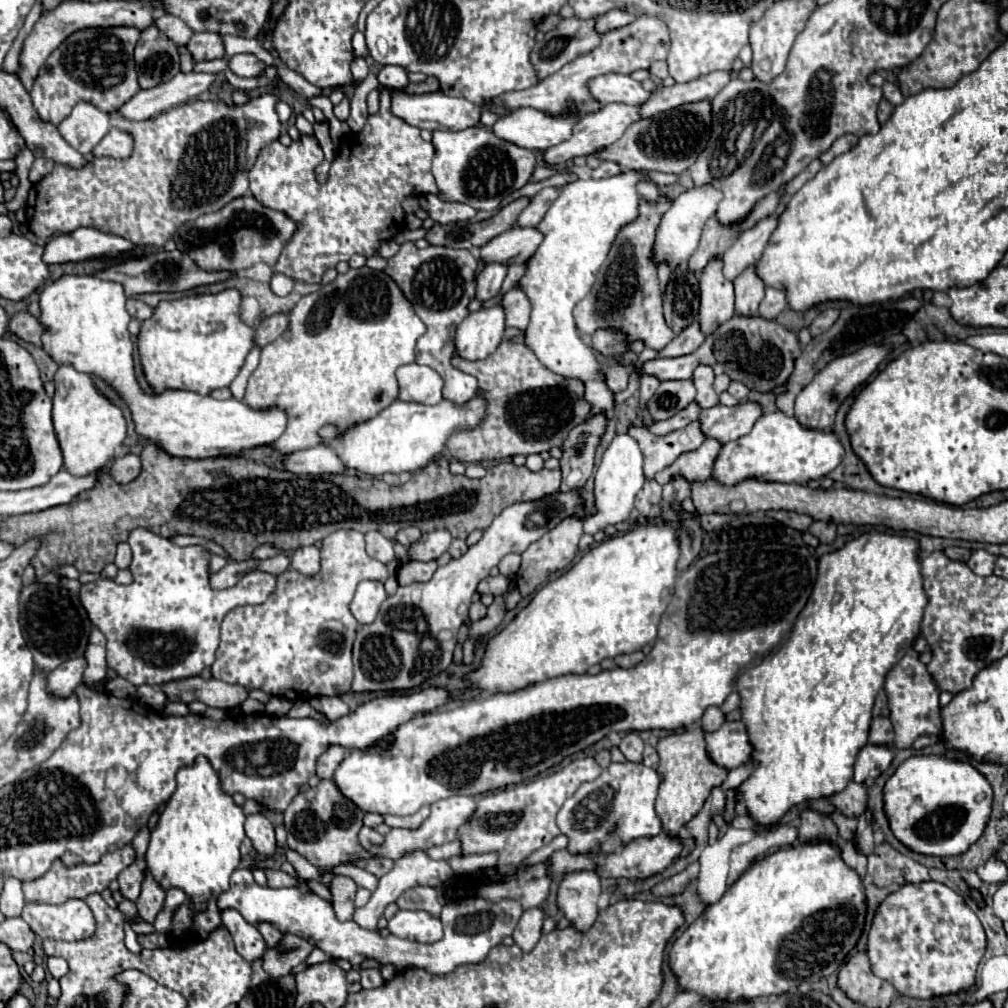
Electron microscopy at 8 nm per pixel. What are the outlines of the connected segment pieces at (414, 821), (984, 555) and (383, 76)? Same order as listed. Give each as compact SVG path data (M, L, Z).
M423 806L419 812L411 814L411 816L385 816L385 824L391 826L391 828L419 828L425 818L429 816L429 806Z
M975 550L967 560L967 566L979 576L989 576L995 566L995 556L989 554L987 550Z
M383 66L377 74L381 86L387 86L387 88L395 88L395 90L401 90L409 84L409 78L407 78L407 70L401 68L401 66Z

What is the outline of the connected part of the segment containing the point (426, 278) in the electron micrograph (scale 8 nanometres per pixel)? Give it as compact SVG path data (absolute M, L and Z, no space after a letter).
M413 242L401 244L399 252L387 260L385 274L391 276L407 300L411 300L417 316L427 324L425 336L417 340L417 362L435 368L443 380L443 398L453 404L465 404L477 390L475 378L455 370L449 360L455 354L455 332L463 318L469 314L469 302L475 298L475 270L477 258L469 250L457 250L449 246L427 246L419 250Z

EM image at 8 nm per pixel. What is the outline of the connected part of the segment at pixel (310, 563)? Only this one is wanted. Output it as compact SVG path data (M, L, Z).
M315 546L297 548L291 556L291 566L305 576L311 576L319 570L319 550Z

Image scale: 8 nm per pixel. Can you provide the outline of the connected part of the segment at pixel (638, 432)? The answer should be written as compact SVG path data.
M695 420L687 424L681 430L675 430L665 436L655 436L649 426L635 426L631 424L627 430L635 440L639 440L639 446L643 448L645 456L645 476L653 478L655 472L671 466L679 454L697 450L703 440L707 438L701 430L701 424Z

